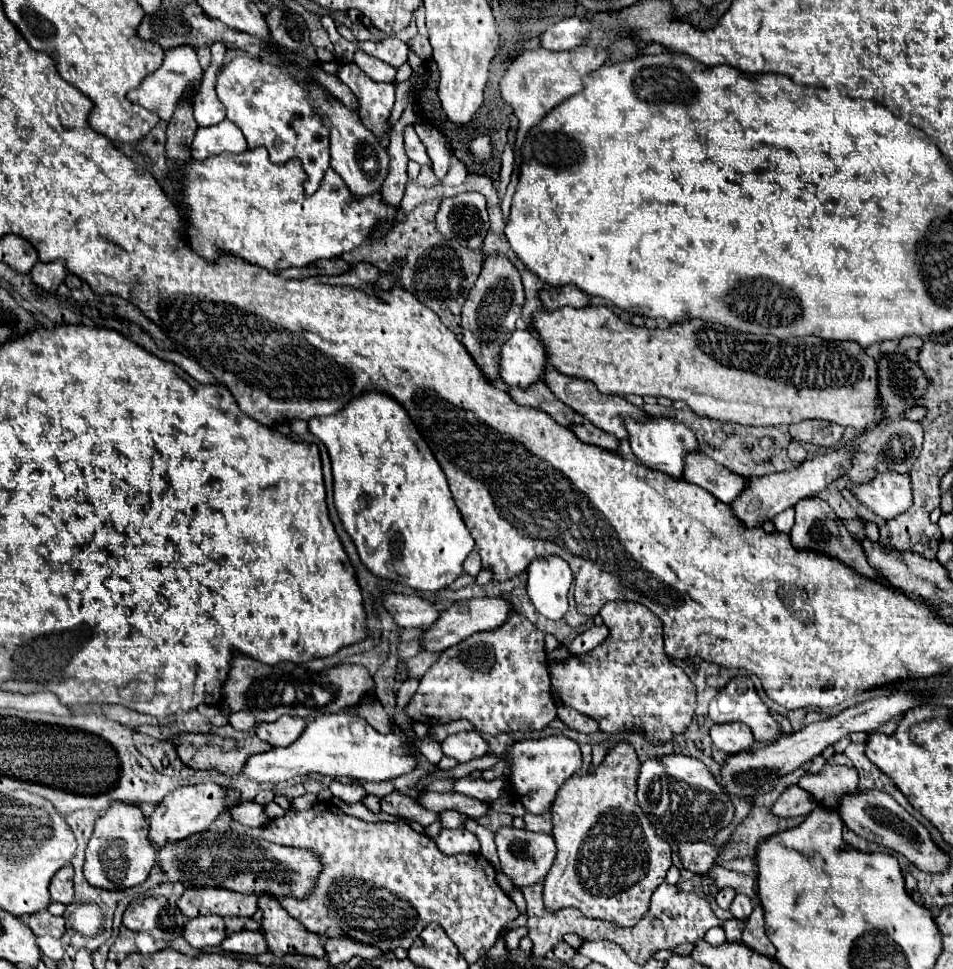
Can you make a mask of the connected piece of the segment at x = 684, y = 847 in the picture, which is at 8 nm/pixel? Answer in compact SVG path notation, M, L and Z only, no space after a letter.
M683 842L677 848L683 866L695 874L705 874L719 854L719 848L709 842Z

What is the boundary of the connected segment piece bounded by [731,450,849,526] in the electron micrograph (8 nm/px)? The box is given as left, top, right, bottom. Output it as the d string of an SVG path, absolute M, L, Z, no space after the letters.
M835 450L813 456L795 470L769 474L763 478L751 478L751 484L745 488L745 492L731 504L733 512L745 526L761 526L763 520L771 520L775 514L795 506L797 502L819 496L819 492L827 490L835 480L841 478L841 470L845 470L845 466L849 466L849 454L845 454L845 450Z

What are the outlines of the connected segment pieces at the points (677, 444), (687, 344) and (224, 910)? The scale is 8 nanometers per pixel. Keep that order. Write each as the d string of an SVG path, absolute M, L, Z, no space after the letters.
M655 416L645 424L637 424L635 420L625 420L625 424L627 424L627 432L629 432L629 442L631 442L631 448L633 448L633 454L637 456L637 460L641 464L649 466L651 470L663 472L665 476L671 476L675 480L683 478L685 458L689 454L701 452L695 434L685 424L679 424L671 418Z
M587 306L587 308L559 308L557 312L545 312L539 310L533 316L533 326L541 336L541 342L547 348L547 356L549 362L567 376L575 376L575 378L583 378L589 380L597 386L597 390L601 390L603 394L639 394L639 396L665 396L671 400L683 400L689 404L689 408L699 414L699 416L707 416L707 418L715 418L715 420L725 420L725 422L737 422L737 424L745 424L745 426L781 426L781 424L795 424L807 418L819 418L819 420L829 420L835 424L841 424L845 428L855 428L857 432L863 432L867 426L877 424L881 418L877 412L877 364L871 356L865 354L865 350L857 344L857 342L829 342L829 340L821 340L817 336L803 336L803 338L787 338L787 340L777 340L775 336L757 336L757 334L745 334L745 332L737 332L737 330L725 330L721 328L721 324L715 322L705 322L699 318L693 320L685 320L685 322L677 322L671 324L669 328L645 328L645 326L633 326L623 322L617 314L613 314L613 310L605 308L605 306Z
M187 888L177 900L177 906L189 918L201 914L253 916L257 910L257 898L223 888Z

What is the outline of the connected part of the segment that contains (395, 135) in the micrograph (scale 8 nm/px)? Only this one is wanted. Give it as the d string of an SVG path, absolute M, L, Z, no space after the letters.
M409 106L409 108L405 108L403 116L391 126L391 132L389 132L387 154L389 154L391 162L389 162L389 174L381 186L381 196L385 198L385 202L389 206L395 206L395 208L399 208L399 202L403 198L403 190L407 184L409 158L403 150L403 132L405 132L405 126L413 126L417 120L419 120L419 116L415 112L415 106Z

